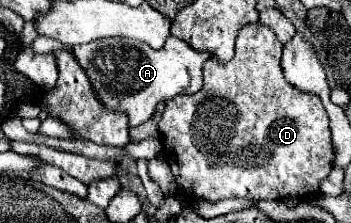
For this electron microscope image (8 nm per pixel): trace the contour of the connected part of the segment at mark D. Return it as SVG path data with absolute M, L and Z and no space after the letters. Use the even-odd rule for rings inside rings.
M249 24L239 32L239 40L235 44L235 56L227 62L227 64L219 64L219 60L211 58L207 60L207 64L203 66L203 88L197 94L191 96L177 96L167 100L165 104L165 112L159 120L159 130L161 130L161 140L163 140L163 156L167 160L167 164L171 166L171 172L179 184L179 188L189 194L189 196L201 196L205 200L223 200L223 198L247 198L247 200L285 200L285 198L311 198L315 194L319 194L319 184L321 180L325 180L329 176L329 172L333 170L333 160L335 160L335 152L333 152L333 144L331 144L331 130L329 130L329 116L321 104L321 98L313 92L303 92L295 86L291 86L285 76L283 76L283 68L281 68L281 56L283 56L283 44L279 42L279 38L271 32L271 28L261 26L261 24Z

